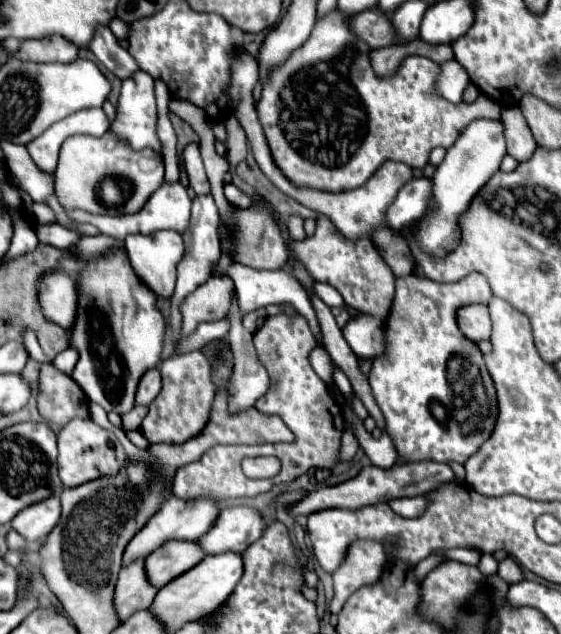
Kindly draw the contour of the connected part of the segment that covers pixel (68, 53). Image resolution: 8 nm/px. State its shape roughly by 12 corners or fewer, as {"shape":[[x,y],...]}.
{"shape":[[60,35],[22,41],[16,57],[70,63],[78,47]]}

